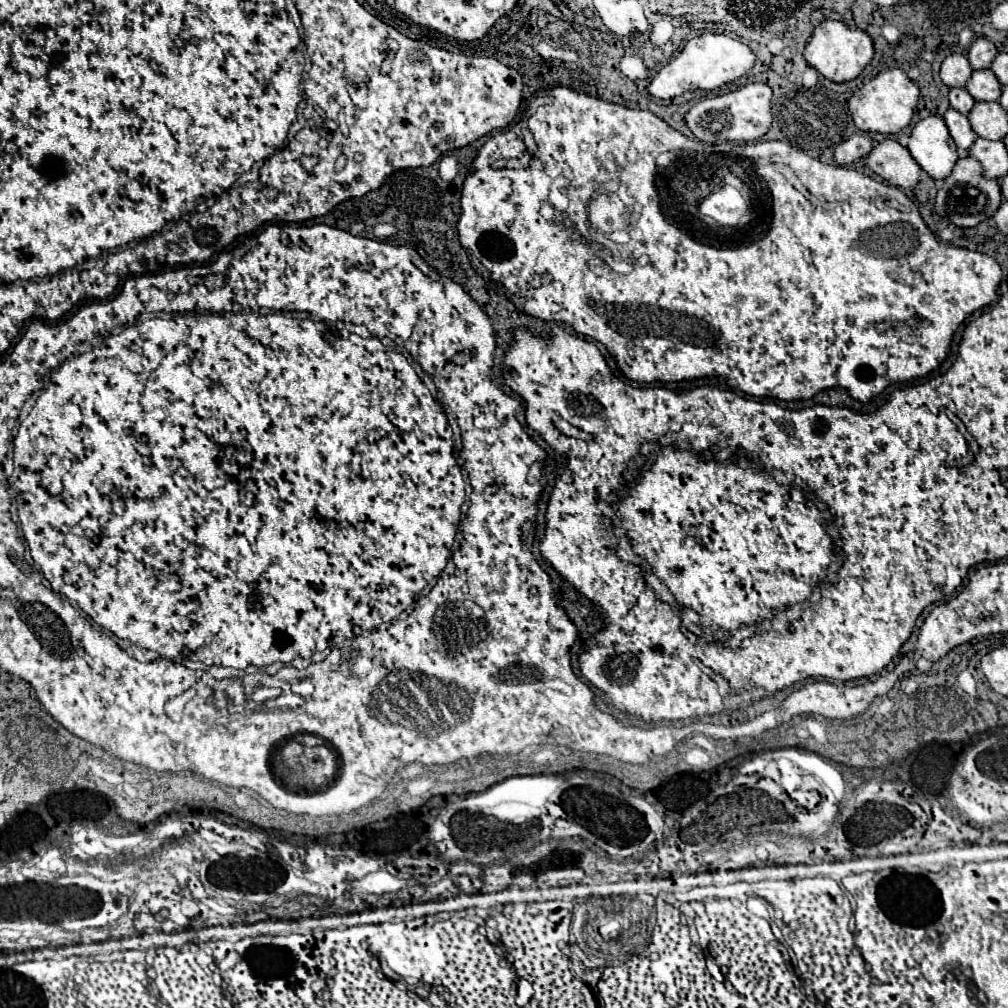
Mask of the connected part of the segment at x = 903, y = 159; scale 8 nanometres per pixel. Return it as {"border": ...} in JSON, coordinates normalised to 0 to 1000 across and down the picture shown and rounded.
{"border":[[[886,138],[870,142],[856,162],[874,178],[894,188],[906,188],[912,182],[914,168],[908,164],[904,152]]]}

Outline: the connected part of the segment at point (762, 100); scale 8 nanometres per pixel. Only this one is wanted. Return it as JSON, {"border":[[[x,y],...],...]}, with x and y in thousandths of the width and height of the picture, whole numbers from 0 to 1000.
{"border":[[[745,82],[721,94],[691,100],[682,112],[680,122],[689,138],[699,142],[709,140],[749,140],[755,138],[765,126],[765,88],[759,82]]]}

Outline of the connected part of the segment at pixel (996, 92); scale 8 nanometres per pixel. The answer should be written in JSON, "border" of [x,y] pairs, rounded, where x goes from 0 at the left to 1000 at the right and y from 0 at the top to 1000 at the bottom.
{"border":[[[983,68],[965,70],[959,90],[967,100],[989,100],[993,96],[993,84],[987,80],[987,72],[983,72]]]}

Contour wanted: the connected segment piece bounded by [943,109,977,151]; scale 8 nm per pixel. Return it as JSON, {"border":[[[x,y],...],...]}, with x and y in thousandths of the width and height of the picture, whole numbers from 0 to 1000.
{"border":[[[941,108],[941,110],[936,114],[936,120],[938,120],[938,124],[939,124],[939,128],[941,128],[941,134],[945,136],[949,148],[955,148],[955,150],[957,150],[957,148],[961,148],[961,146],[965,144],[965,140],[969,138],[969,134],[967,134],[967,130],[963,128],[959,116],[953,114],[953,112],[947,112],[947,108]]]}

